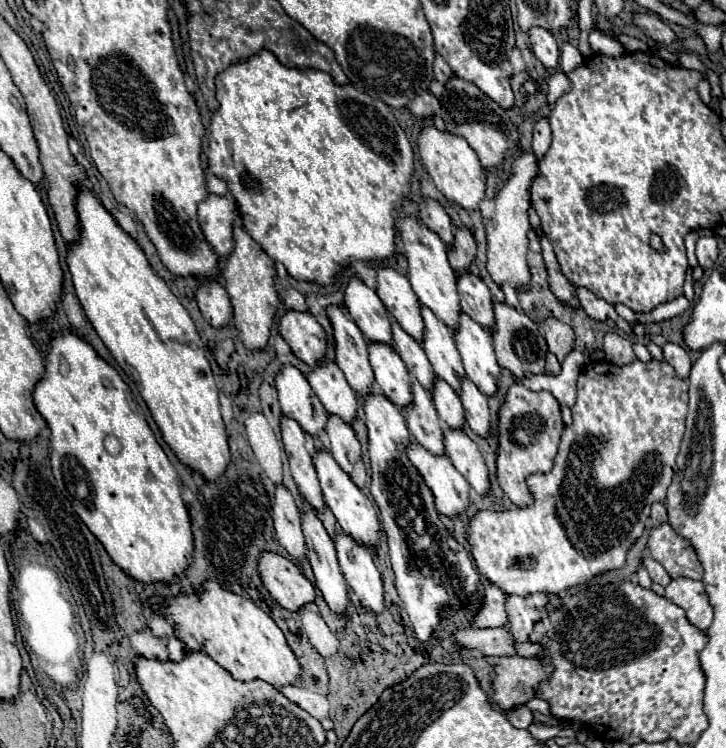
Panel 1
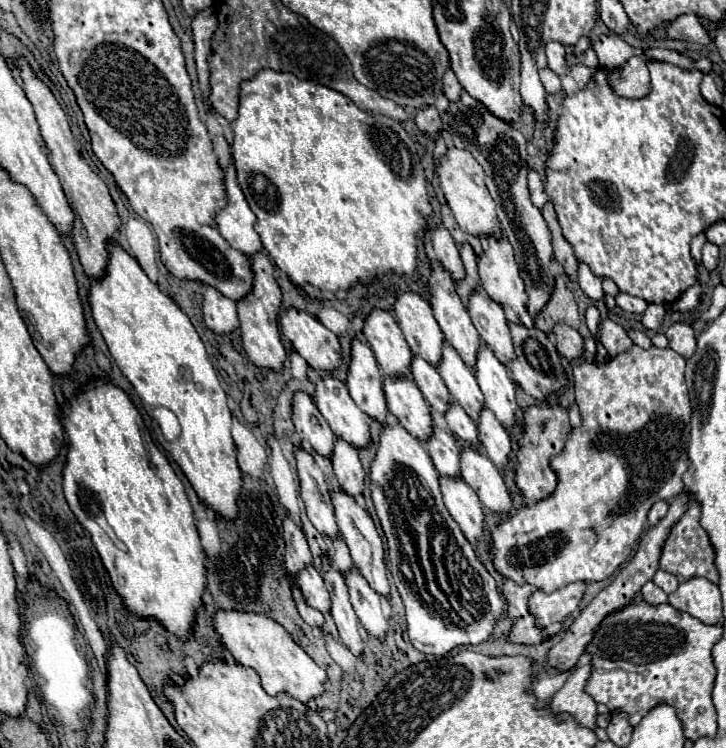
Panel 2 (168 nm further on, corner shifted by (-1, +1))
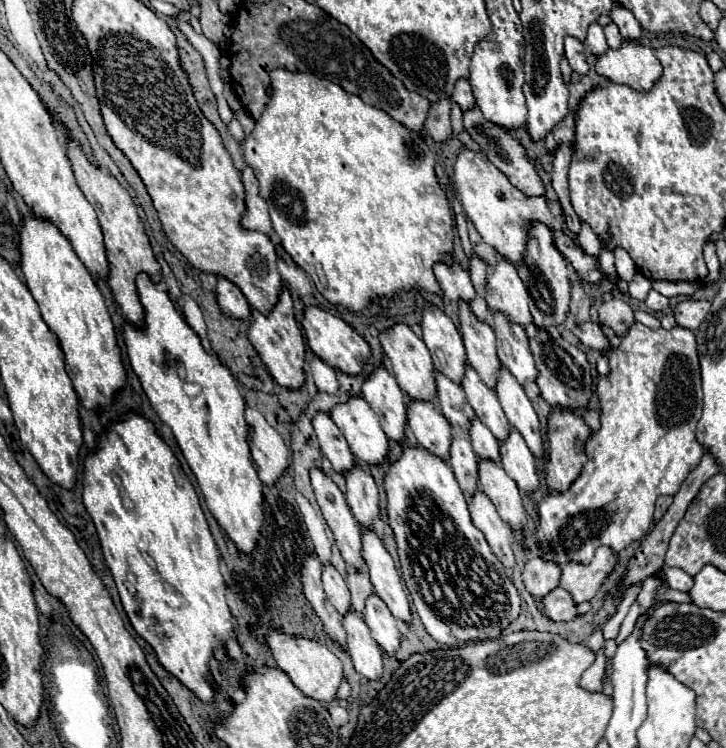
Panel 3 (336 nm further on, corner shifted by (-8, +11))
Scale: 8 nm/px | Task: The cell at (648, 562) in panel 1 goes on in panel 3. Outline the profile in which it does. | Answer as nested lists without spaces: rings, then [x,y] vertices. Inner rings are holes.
[[[664,567],[664,571],[666,571],[668,585],[670,585],[672,589],[676,589],[676,591],[686,591],[686,593],[692,589],[694,579],[692,579],[688,573],[684,573],[682,569],[676,569],[676,567]]]

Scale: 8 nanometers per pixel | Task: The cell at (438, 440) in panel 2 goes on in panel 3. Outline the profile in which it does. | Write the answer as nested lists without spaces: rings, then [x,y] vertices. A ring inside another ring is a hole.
[[[454,437],[452,439],[448,463],[450,463],[464,495],[472,497],[478,489],[478,457],[476,457],[468,437]]]

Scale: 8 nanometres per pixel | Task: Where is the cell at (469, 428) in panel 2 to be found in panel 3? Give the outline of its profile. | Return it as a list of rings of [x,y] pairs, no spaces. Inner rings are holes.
[[[474,419],[472,427],[470,427],[470,439],[474,445],[474,453],[478,455],[478,459],[490,459],[490,461],[500,461],[500,443],[492,437],[490,429],[480,421]]]

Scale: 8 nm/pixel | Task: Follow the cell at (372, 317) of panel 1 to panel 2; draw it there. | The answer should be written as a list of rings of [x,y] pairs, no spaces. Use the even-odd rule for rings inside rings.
[[[373,309],[363,325],[363,335],[375,353],[375,359],[385,375],[409,375],[411,349],[389,311]]]

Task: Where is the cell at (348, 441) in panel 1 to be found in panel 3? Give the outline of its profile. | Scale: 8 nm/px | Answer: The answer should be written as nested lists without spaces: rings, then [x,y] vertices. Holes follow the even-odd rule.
[[[356,463],[352,471],[346,473],[346,501],[354,513],[354,519],[360,523],[364,531],[374,529],[374,521],[380,517],[378,507],[378,489],[370,473],[364,473]]]

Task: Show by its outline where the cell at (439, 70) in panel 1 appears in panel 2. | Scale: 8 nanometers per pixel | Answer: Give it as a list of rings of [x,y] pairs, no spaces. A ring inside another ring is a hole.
[[[447,69],[445,75],[443,75],[443,93],[447,95],[449,101],[453,101],[453,99],[459,99],[461,91],[463,91],[463,87],[461,87],[461,83],[457,81],[455,73],[453,73],[451,69]]]

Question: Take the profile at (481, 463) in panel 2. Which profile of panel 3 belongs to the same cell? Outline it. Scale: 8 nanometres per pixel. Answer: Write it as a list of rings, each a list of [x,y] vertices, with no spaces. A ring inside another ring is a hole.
[[[480,461],[480,481],[478,489],[488,495],[494,503],[498,515],[514,529],[520,531],[526,527],[526,511],[522,507],[522,497],[516,483],[504,473],[500,463]]]

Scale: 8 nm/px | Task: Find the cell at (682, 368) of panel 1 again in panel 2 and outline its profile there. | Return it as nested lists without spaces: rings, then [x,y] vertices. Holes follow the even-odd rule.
[[[675,323],[665,331],[665,337],[669,339],[669,347],[679,353],[683,359],[689,359],[695,351],[695,337],[693,327],[689,323]]]

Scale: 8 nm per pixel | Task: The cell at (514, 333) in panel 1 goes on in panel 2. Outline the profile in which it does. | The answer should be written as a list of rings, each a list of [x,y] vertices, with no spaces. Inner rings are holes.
[[[509,323],[511,329],[511,337],[513,337],[513,347],[515,347],[515,359],[509,363],[511,375],[515,379],[515,383],[521,385],[521,389],[525,393],[529,393],[531,397],[543,401],[549,395],[553,395],[555,391],[567,387],[567,379],[565,379],[565,371],[561,367],[561,359],[559,353],[555,349],[555,345],[549,341],[549,337],[543,333],[543,337],[539,337],[539,329],[535,327],[535,335],[529,335],[529,329],[521,323]]]

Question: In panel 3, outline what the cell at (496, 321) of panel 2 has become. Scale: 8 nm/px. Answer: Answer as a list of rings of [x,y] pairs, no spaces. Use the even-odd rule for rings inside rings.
[[[492,313],[492,325],[496,331],[498,357],[502,365],[516,377],[520,385],[526,381],[536,381],[538,369],[528,347],[528,337],[520,325],[510,323],[502,313]]]

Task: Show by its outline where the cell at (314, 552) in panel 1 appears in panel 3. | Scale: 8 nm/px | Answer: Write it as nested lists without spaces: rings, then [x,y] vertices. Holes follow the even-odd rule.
[[[348,611],[342,623],[344,623],[344,629],[348,631],[348,655],[354,661],[354,669],[370,681],[380,679],[382,653],[376,641],[372,639],[368,625],[354,611]]]

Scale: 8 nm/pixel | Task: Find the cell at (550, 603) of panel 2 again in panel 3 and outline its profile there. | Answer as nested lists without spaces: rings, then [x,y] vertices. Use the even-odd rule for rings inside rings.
[[[602,545],[600,549],[596,549],[596,555],[588,565],[576,561],[564,565],[564,577],[560,579],[560,585],[564,585],[564,589],[572,593],[576,605],[590,601],[600,591],[606,577],[614,571],[616,563],[618,555],[610,547]]]

